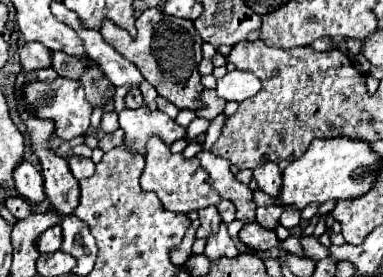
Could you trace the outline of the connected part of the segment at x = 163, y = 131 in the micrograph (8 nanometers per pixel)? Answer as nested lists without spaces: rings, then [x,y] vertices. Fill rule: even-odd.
[[[146,106],[128,110],[124,108],[120,114],[120,128],[126,132],[126,144],[136,150],[146,154],[146,138],[150,134],[160,136],[168,146],[174,144],[176,140],[186,136],[186,128],[176,124],[176,120],[168,118],[160,110],[148,110]]]

